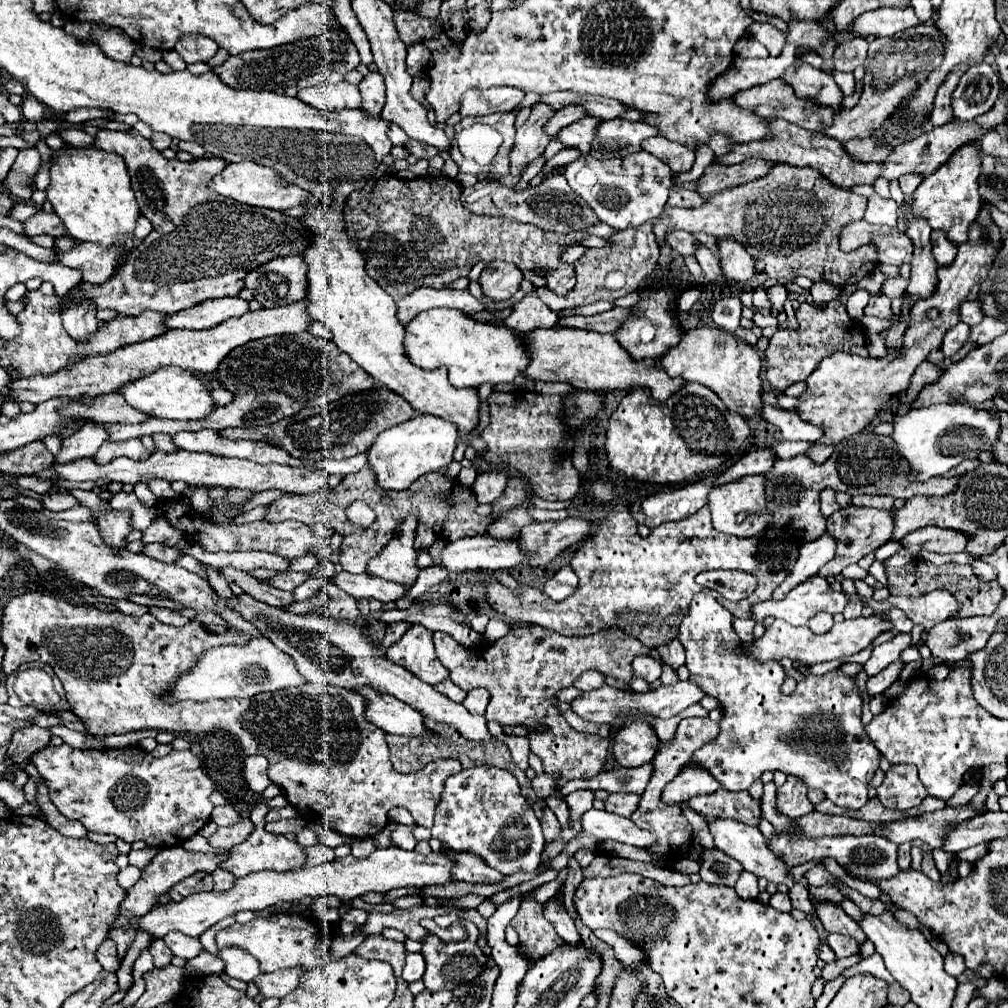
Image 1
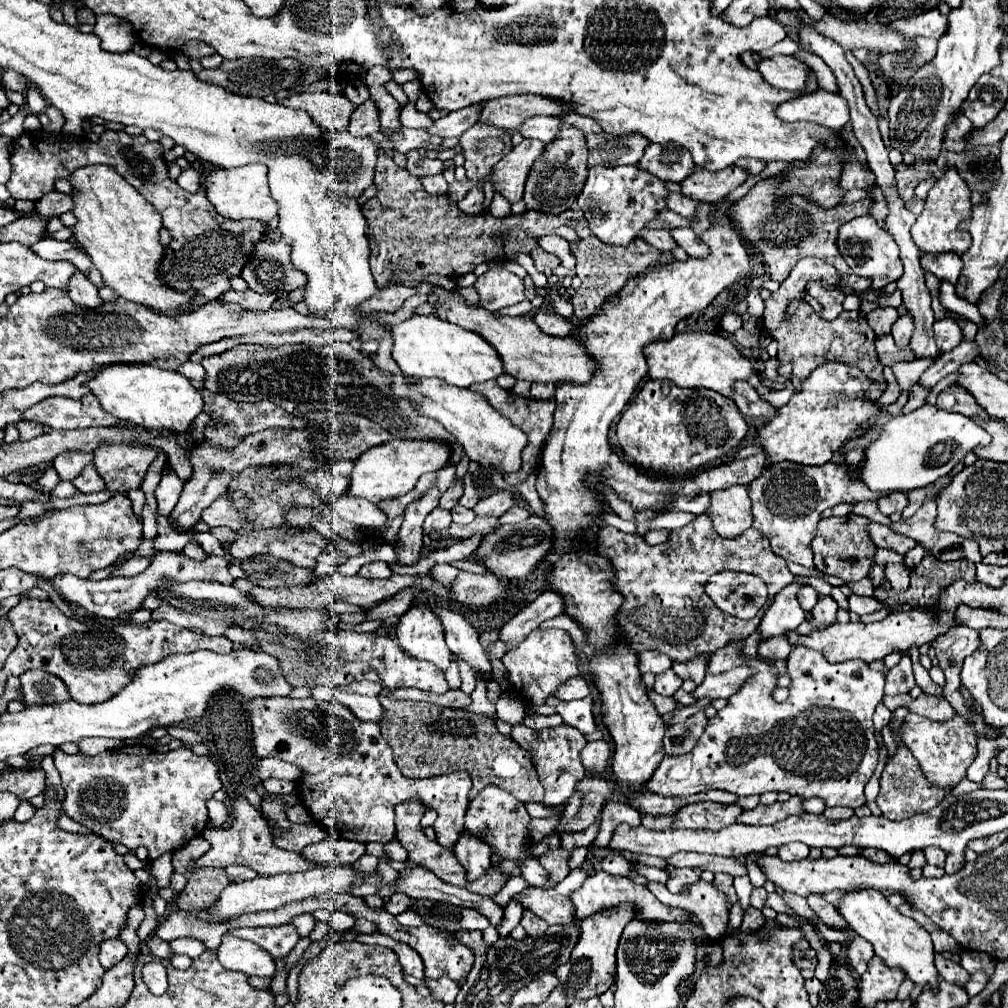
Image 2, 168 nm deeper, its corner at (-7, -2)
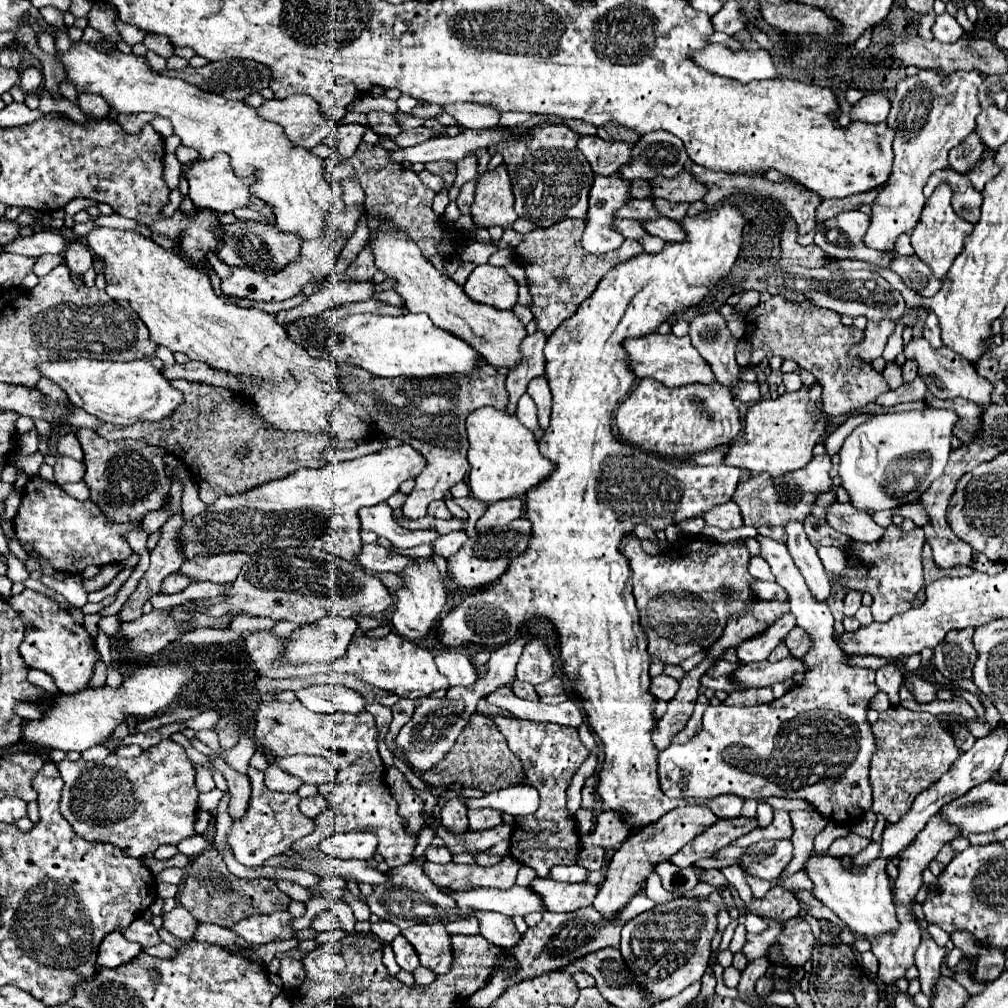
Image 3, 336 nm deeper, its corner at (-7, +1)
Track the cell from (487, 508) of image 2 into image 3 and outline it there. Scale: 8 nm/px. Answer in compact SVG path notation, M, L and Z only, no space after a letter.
M508 499L508 501L496 501L488 505L488 511L480 517L476 523L476 531L490 531L498 527L506 527L510 521L522 517L522 499Z

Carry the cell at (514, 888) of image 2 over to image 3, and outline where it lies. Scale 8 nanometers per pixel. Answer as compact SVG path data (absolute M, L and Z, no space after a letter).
M521 865L521 868L518 871L516 884L523 887L528 887L528 885L537 877L536 872L526 866Z

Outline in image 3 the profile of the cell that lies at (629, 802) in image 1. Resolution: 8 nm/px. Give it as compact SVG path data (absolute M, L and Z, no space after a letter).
M606 811L598 815L592 833L582 837L582 845L610 851L610 849L616 849L620 843L624 843L628 835L630 835L630 829L628 825L624 825L624 821L620 821L620 813Z

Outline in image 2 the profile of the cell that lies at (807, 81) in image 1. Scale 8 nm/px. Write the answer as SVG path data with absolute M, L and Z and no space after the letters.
M772 56L764 58L758 64L758 72L764 76L768 84L780 90L804 94L808 88L810 66L796 60L794 56Z

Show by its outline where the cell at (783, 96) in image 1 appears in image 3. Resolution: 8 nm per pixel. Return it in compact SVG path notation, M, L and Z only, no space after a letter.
M868 93L860 99L860 103L852 105L850 117L866 121L866 123L882 123L882 121L886 121L890 107L892 107L892 103L888 97L884 97L880 93Z

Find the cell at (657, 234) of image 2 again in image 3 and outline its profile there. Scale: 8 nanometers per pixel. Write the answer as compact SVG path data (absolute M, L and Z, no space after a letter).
M614 219L612 229L622 233L624 237L630 237L630 239L640 239L642 235L646 235L644 227L638 221L632 221L632 219Z

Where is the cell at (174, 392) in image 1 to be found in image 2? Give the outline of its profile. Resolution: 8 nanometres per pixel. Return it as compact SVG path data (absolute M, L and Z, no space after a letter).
M152 364L144 366L110 366L88 382L90 390L100 398L100 404L114 416L130 420L144 428L170 428L186 432L194 418L204 410L204 400L198 388L180 372L162 370Z

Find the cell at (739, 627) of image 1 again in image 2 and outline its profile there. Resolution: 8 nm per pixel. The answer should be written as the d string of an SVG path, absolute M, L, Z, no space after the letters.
M772 636L762 640L762 644L758 646L758 654L762 658L774 658L774 660L786 660L790 654L790 646L788 640L784 640L784 636Z

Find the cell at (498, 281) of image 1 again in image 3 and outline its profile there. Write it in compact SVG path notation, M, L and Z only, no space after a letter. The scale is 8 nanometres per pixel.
M478 265L468 275L464 293L476 303L496 309L512 309L518 301L518 283L502 267Z

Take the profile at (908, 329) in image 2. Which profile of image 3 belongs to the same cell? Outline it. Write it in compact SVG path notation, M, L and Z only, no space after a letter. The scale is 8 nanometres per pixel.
M890 363L890 365L886 365L886 369L884 369L884 379L888 381L888 387L890 389L898 389L900 385L902 385L902 369L896 365L896 363Z

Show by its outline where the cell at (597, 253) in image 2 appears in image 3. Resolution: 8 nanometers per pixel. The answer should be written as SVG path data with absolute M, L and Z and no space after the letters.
M564 219L552 227L546 227L546 229L540 227L526 233L522 237L522 243L514 251L518 265L524 267L526 277L530 281L528 285L532 295L530 311L534 313L534 319L536 319L536 331L544 331L546 337L550 337L562 325L562 321L570 319L576 313L582 301L594 293L604 273L608 273L614 265L644 251L638 241L626 239L626 243L622 243L620 249L616 249L614 253L608 253L606 257L590 255L590 253L584 253L580 245L582 231L584 231L584 221Z

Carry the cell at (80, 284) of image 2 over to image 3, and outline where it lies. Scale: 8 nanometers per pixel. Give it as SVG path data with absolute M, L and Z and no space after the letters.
M74 241L64 251L64 263L72 275L82 275L92 265L92 253L86 245Z

